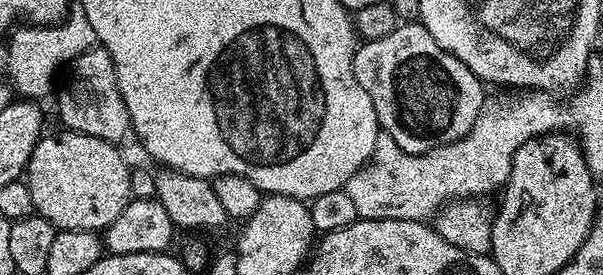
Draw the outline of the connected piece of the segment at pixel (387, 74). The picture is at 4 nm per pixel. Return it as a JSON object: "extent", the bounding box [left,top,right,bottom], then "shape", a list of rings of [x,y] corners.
{"extent":[354,23,488,153],"shape":[[[400,23],[384,39],[362,41],[354,50],[354,74],[368,91],[376,107],[381,132],[387,133],[398,146],[409,153],[427,153],[441,145],[458,141],[482,114],[488,96],[484,83],[456,55],[444,51],[421,23]]]}

